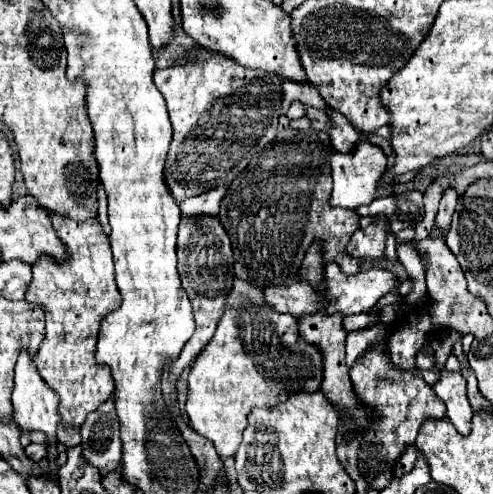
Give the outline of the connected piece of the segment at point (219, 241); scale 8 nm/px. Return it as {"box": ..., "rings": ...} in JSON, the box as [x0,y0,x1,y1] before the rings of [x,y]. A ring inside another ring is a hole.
{"box":[166,215,234,379],"rings":[[[196,215],[196,217],[182,217],[180,221],[180,233],[178,233],[178,273],[182,279],[182,287],[188,293],[188,299],[194,309],[194,319],[196,319],[196,331],[192,339],[184,345],[180,357],[172,363],[172,367],[166,369],[168,379],[178,377],[184,367],[200,353],[200,347],[212,339],[216,325],[220,321],[220,315],[224,315],[224,305],[228,291],[232,291],[234,283],[234,253],[232,245],[228,239],[228,233],[224,231],[220,219],[216,215]]]}

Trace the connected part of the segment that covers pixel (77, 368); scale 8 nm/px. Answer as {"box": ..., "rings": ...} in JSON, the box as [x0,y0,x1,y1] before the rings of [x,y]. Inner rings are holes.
{"box":[26,213,120,427],"rings":[[[50,213],[52,225],[62,239],[62,243],[68,247],[68,261],[62,265],[56,265],[52,257],[42,255],[32,265],[32,281],[26,291],[26,301],[38,303],[46,311],[46,337],[40,345],[38,357],[34,359],[36,369],[44,383],[56,391],[60,397],[60,417],[64,427],[82,427],[84,419],[96,411],[108,397],[112,397],[112,375],[108,373],[108,367],[98,367],[94,353],[96,353],[96,335],[100,331],[100,321],[110,311],[116,311],[120,307],[120,293],[114,283],[114,263],[112,263],[112,251],[110,241],[104,235],[100,223],[96,219],[88,219],[84,223],[74,221],[70,217],[62,217],[56,213]]]}

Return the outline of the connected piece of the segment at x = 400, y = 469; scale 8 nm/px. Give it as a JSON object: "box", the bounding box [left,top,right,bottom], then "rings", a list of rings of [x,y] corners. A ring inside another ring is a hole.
{"box":[396,447,418,477],"rings":[[[408,447],[404,453],[402,453],[402,457],[400,457],[400,461],[396,463],[396,477],[400,477],[400,475],[404,475],[404,473],[408,473],[410,469],[412,469],[412,465],[414,465],[414,461],[416,461],[416,457],[418,457],[418,449],[416,447]]]}

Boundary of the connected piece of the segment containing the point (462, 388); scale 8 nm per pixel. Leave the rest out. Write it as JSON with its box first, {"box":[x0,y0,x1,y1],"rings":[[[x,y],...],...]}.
{"box":[434,371,472,437],"rings":[[[442,371],[440,381],[434,385],[436,395],[446,405],[446,417],[456,427],[456,431],[464,437],[468,437],[470,421],[472,421],[472,407],[466,397],[466,379],[460,373]]]}

